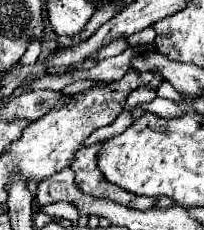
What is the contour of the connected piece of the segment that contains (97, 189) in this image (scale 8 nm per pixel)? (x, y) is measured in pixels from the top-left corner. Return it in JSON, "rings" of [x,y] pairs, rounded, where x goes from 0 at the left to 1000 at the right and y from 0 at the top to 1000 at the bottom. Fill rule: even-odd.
{"rings":[[[475,617],[456,635],[407,635],[368,670],[368,704],[358,704],[348,739],[368,748],[377,817],[397,817],[397,835],[417,835],[417,843],[446,843],[475,861],[525,861],[525,870],[554,870],[593,896],[691,913],[691,922],[770,896],[760,861],[632,843],[632,835],[593,826],[583,809],[544,800],[534,783],[515,783],[505,748],[485,748],[485,730],[475,730],[475,661],[495,652],[495,626],[505,617]]]}

